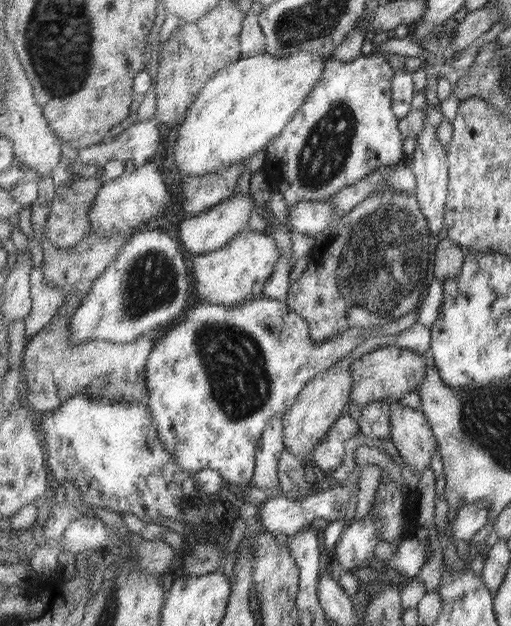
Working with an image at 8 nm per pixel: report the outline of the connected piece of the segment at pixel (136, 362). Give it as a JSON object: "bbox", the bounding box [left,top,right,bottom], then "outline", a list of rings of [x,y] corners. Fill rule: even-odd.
{"bbox":[21,301,158,415],"outline":[[[77,301],[64,304],[60,312],[37,335],[27,341],[23,350],[23,371],[25,377],[26,394],[21,398],[36,413],[45,415],[61,407],[62,403],[74,398],[77,394],[84,393],[95,399],[108,399],[109,401],[147,402],[149,395],[146,388],[146,363],[150,360],[150,354],[154,350],[158,340],[150,338],[148,333],[141,336],[136,342],[128,344],[112,344],[106,341],[84,342],[73,344],[71,342],[70,319],[78,308]]]}

